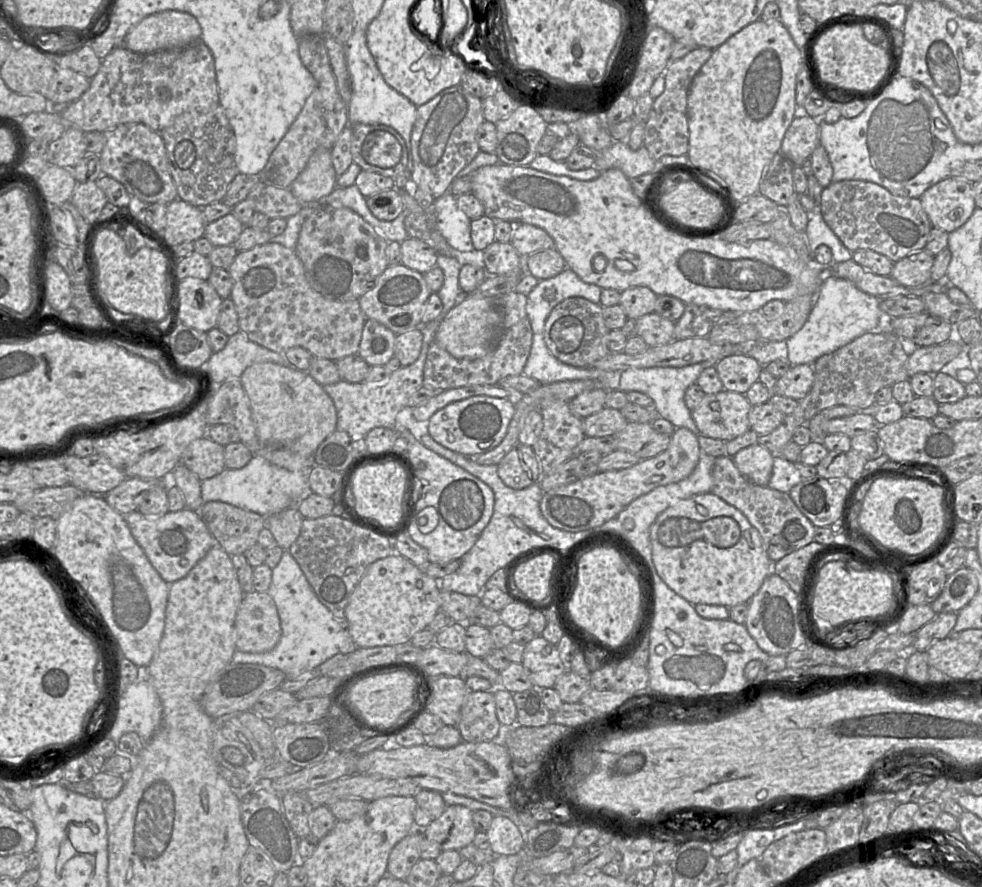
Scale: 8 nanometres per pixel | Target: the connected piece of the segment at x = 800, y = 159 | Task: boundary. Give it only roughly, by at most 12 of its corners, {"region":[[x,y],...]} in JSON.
{"region":[[794,118],[780,153],[801,166],[819,144],[819,119]]}

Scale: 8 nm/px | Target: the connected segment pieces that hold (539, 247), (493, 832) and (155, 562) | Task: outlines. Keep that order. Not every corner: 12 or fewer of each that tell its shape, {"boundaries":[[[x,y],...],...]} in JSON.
{"boundaries":[[[514,224],[510,243],[522,257],[555,248],[545,230]],[[493,816],[486,833],[493,855],[524,848],[520,829]],[[198,511],[123,515],[161,578],[184,578],[217,543]]]}

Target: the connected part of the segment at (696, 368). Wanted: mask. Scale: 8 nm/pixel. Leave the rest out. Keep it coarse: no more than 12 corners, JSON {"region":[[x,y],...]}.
{"region":[[718,361],[630,368],[618,390],[642,392],[657,417],[700,434],[687,388]]}

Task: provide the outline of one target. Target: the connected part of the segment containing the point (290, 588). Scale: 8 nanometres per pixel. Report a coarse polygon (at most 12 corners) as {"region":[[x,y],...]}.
{"region":[[287,550],[267,593],[281,638],[231,663],[279,669],[286,679],[340,653],[341,623]]}

